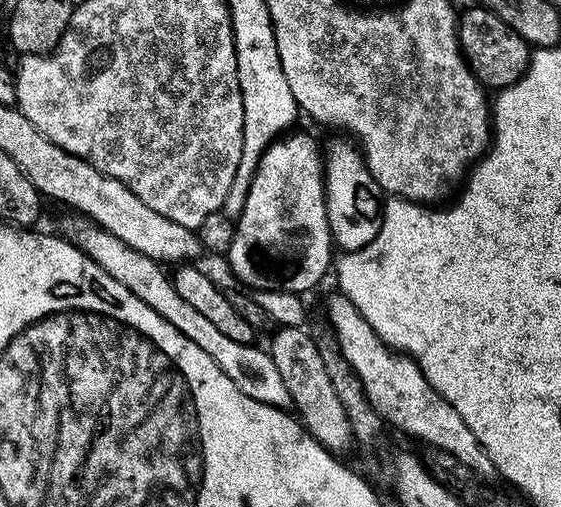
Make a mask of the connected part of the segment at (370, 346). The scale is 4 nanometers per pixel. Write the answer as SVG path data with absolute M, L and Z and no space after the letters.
M334 293L327 298L327 318L331 321L330 333L335 335L341 356L350 364L352 372L359 377L361 388L365 392L369 404L382 416L384 423L391 425L392 422L397 429L404 430L405 433L412 434L415 438L420 438L423 444L428 447L435 447L452 453L478 479L485 482L495 480L498 477L498 470L493 464L492 458L485 452L479 438L473 435L473 430L469 428L469 424L465 424L465 420L461 420L457 408L453 408L453 404L449 404L429 385L414 358L392 350L387 343L379 339L377 332L373 332L369 320L365 320L365 316L361 316L358 308L347 299L346 293Z

